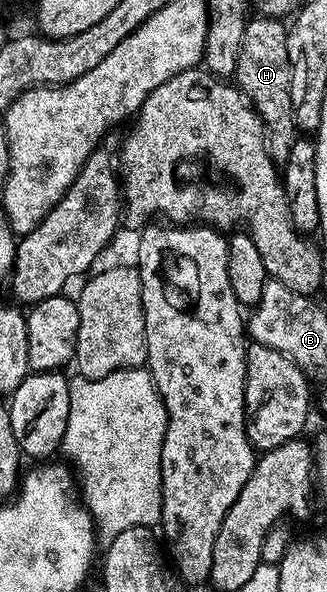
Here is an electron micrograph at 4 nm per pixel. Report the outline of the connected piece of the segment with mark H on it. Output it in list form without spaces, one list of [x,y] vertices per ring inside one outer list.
[[[253,16],[247,22],[245,34],[238,52],[235,84],[252,102],[256,114],[264,121],[268,153],[272,160],[283,163],[290,155],[298,130],[294,123],[294,111],[290,107],[290,55],[288,54],[288,25],[274,17]]]

